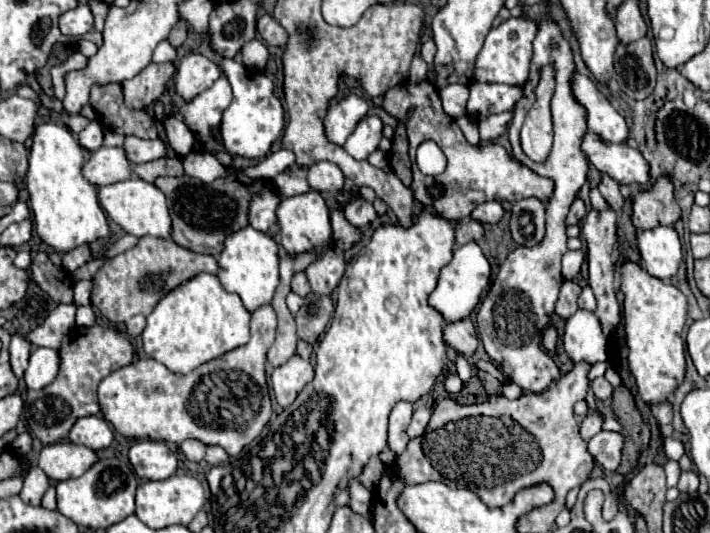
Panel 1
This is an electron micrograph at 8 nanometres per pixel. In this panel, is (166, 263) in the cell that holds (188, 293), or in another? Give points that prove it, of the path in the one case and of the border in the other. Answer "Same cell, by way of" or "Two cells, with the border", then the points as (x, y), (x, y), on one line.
Two cells, with the border (152, 311), (160, 302), (160, 299), (166, 297), (170, 291), (177, 289), (186, 281), (190, 281), (196, 275), (200, 275), (200, 273), (217, 275)

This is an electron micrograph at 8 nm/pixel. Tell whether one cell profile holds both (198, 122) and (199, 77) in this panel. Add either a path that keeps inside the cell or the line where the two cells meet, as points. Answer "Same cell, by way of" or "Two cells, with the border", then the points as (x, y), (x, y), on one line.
Two cells, with the border (182, 103), (190, 102), (192, 99), (194, 99), (194, 97), (197, 97), (200, 93), (207, 91), (221, 77), (222, 73)

